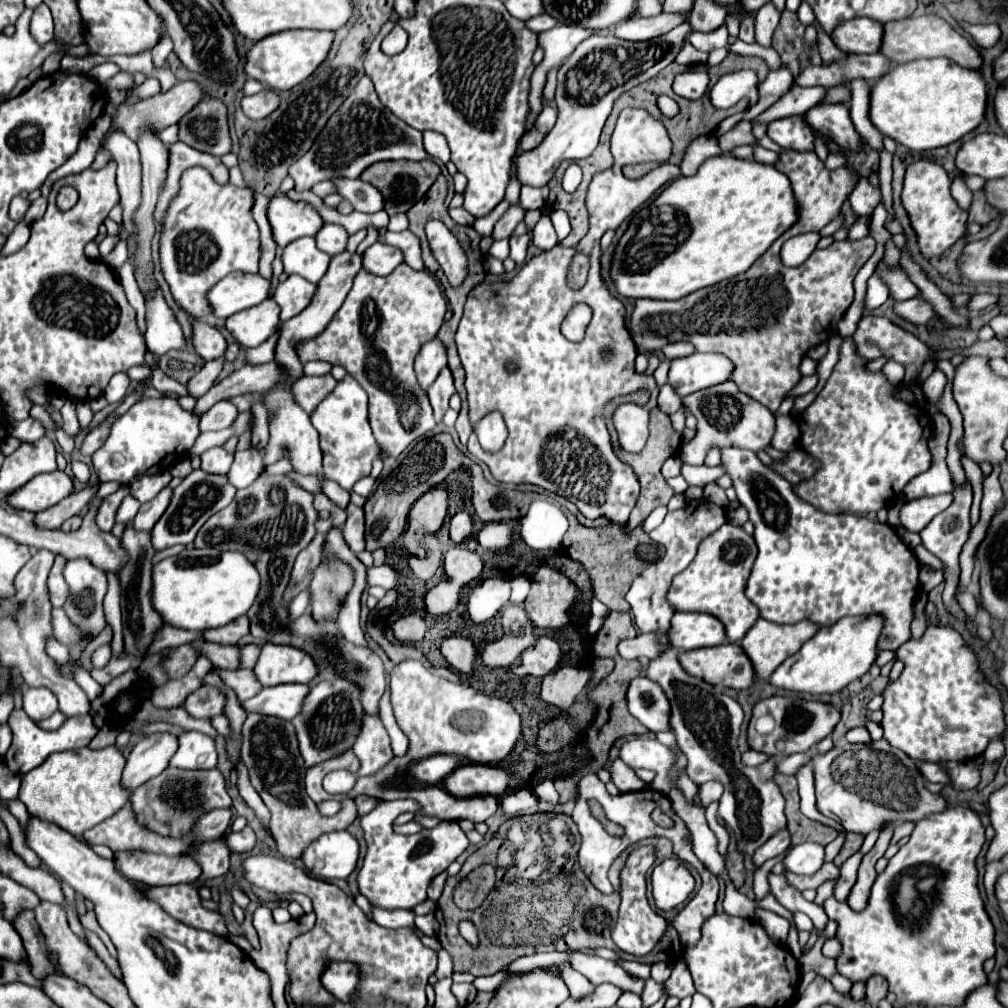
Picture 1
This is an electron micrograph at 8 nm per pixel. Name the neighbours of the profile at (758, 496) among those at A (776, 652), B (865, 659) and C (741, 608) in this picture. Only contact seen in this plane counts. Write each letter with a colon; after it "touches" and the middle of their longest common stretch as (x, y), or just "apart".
A: touches (790, 624)
B: touches (861, 615)
C: touches (748, 577)

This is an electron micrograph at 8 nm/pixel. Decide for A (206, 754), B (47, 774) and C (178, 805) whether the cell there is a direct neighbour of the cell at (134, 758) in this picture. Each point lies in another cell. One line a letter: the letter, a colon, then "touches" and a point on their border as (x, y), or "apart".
A: touches (174, 751)
B: touches (121, 777)
C: touches (148, 779)

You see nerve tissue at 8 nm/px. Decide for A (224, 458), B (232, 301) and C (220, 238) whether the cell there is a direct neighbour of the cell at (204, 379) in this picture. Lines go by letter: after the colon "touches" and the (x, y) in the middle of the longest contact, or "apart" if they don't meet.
A: apart
B: apart
C: apart

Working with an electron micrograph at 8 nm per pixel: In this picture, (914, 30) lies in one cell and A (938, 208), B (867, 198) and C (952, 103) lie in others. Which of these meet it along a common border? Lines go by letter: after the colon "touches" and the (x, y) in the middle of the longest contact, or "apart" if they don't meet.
A: apart
B: apart
C: touches (937, 57)

